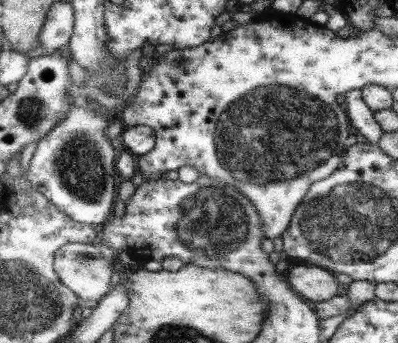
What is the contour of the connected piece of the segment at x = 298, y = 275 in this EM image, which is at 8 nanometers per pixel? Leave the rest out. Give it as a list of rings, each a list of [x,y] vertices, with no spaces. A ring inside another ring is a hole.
[[[306,264],[292,266],[286,276],[292,291],[296,291],[309,302],[319,302],[330,299],[338,293],[336,281],[324,268]]]

